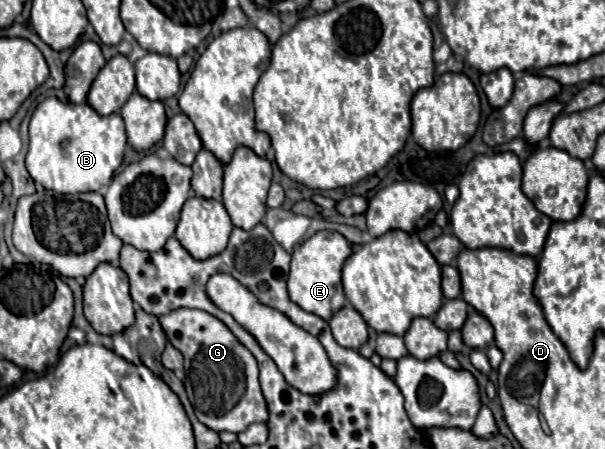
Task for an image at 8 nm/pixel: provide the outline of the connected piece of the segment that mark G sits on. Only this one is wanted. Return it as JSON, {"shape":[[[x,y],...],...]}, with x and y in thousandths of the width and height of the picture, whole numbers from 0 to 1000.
{"shape":[[[291,688],[261,706],[278,759],[304,791],[307,871],[331,942],[350,960],[397,964],[417,942],[436,942],[443,911],[426,853],[420,791],[354,702],[327,688]]]}

